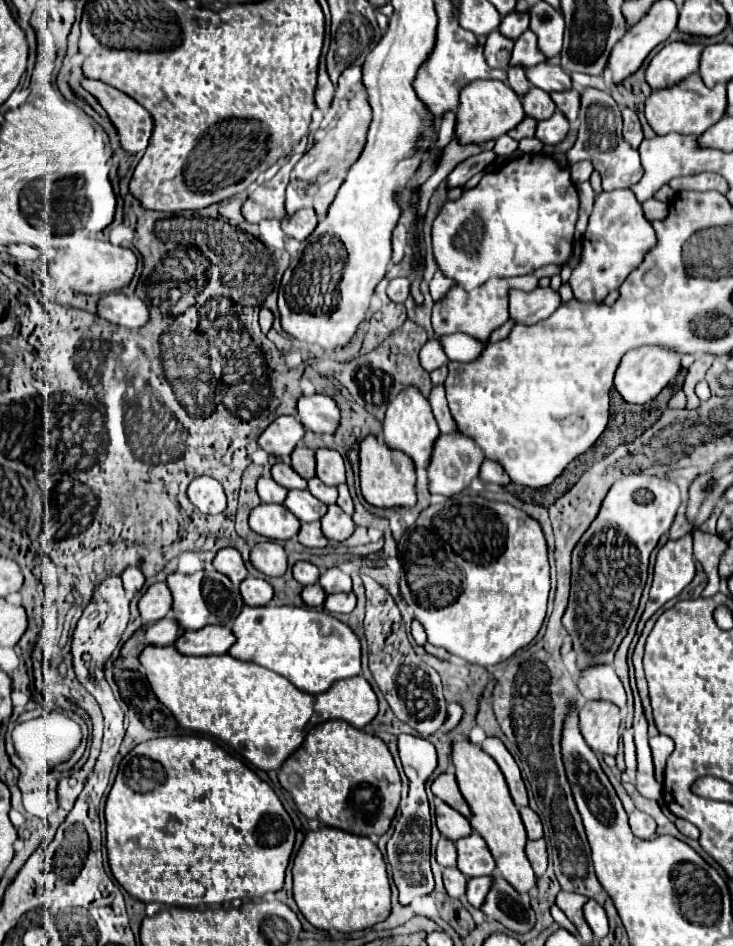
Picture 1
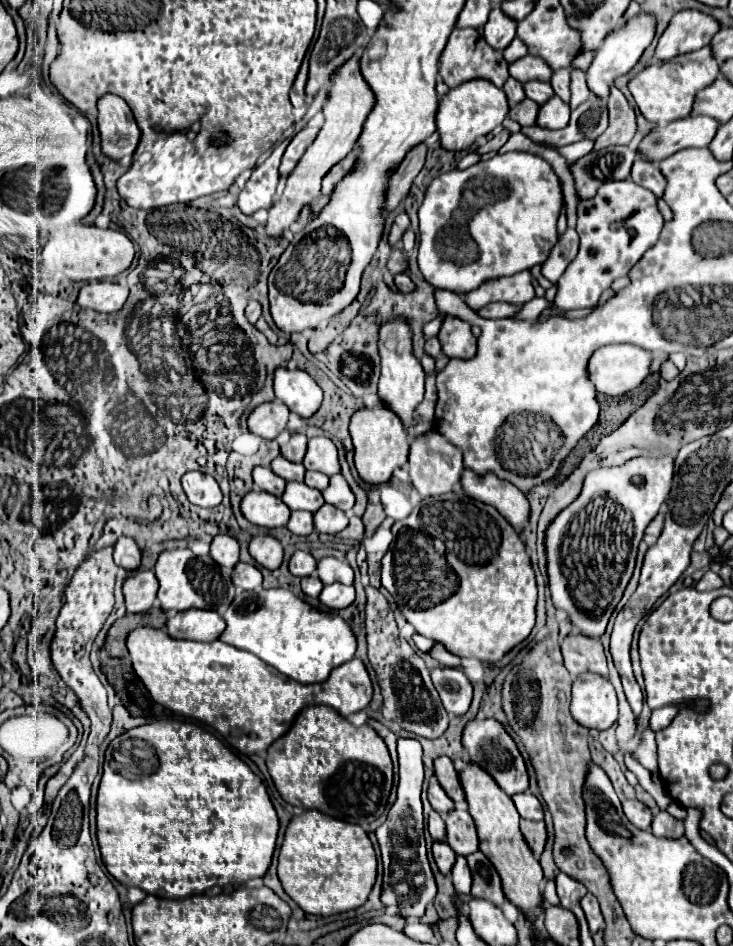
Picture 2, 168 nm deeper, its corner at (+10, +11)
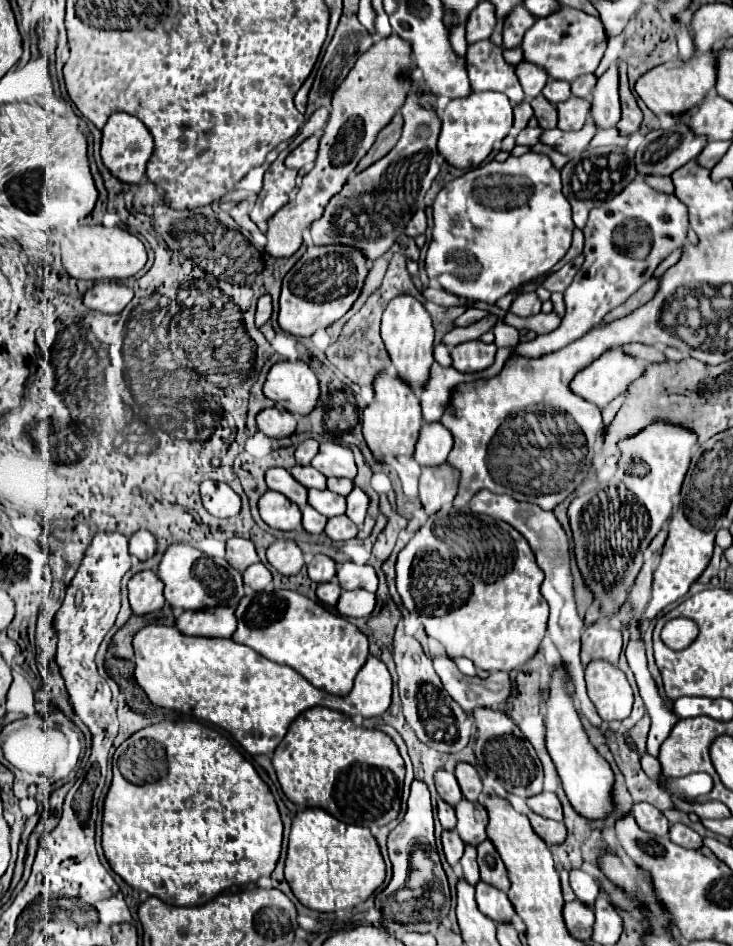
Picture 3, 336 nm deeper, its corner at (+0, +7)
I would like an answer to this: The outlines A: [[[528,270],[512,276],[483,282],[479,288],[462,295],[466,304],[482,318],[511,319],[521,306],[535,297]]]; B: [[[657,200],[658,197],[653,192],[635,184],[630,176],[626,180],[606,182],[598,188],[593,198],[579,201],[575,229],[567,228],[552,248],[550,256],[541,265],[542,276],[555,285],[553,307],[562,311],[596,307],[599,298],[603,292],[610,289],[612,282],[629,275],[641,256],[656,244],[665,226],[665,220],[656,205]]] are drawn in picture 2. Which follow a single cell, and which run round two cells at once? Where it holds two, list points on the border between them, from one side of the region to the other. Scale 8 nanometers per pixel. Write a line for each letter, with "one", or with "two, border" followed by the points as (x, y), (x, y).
A: two, border (520, 306), (502, 301), (493, 301), (484, 304), (475, 311)
B: two, border (575, 228), (578, 236), (578, 251), (555, 285)

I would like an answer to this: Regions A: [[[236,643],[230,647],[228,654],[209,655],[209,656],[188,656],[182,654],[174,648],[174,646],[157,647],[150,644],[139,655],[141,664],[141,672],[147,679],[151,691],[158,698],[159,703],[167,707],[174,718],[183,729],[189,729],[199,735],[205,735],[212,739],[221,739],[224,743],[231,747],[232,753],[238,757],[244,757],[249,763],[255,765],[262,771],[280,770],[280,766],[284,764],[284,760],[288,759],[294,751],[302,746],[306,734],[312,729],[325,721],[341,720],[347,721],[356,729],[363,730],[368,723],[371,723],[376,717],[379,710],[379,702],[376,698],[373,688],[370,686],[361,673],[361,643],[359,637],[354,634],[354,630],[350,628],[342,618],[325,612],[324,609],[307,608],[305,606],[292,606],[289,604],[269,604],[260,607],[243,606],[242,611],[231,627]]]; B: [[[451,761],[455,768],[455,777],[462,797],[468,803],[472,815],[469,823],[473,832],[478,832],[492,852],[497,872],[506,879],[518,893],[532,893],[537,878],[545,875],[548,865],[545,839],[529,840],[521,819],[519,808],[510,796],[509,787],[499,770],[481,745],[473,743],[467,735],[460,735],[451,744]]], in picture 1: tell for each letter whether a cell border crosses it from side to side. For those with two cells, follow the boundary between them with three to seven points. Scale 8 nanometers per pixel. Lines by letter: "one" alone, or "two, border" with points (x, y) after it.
A: two, border (228, 654), (269, 668), (311, 694), (322, 692), (340, 679), (359, 674)
B: two, border (529, 840), (524, 845), (524, 854), (537, 877)

